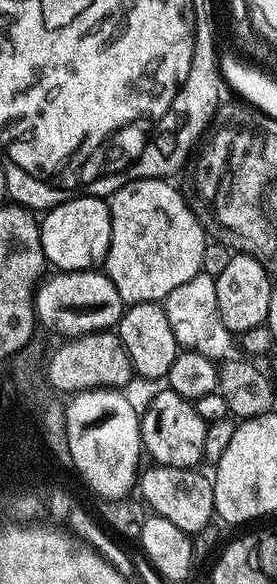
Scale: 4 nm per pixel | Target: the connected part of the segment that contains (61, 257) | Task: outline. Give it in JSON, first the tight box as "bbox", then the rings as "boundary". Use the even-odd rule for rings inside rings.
{"bbox":[39,195,112,273],"boundary":[[[76,195],[68,202],[62,203],[45,212],[39,218],[40,238],[45,262],[57,270],[73,273],[103,266],[110,251],[110,231],[112,216],[107,200],[87,195]]]}

